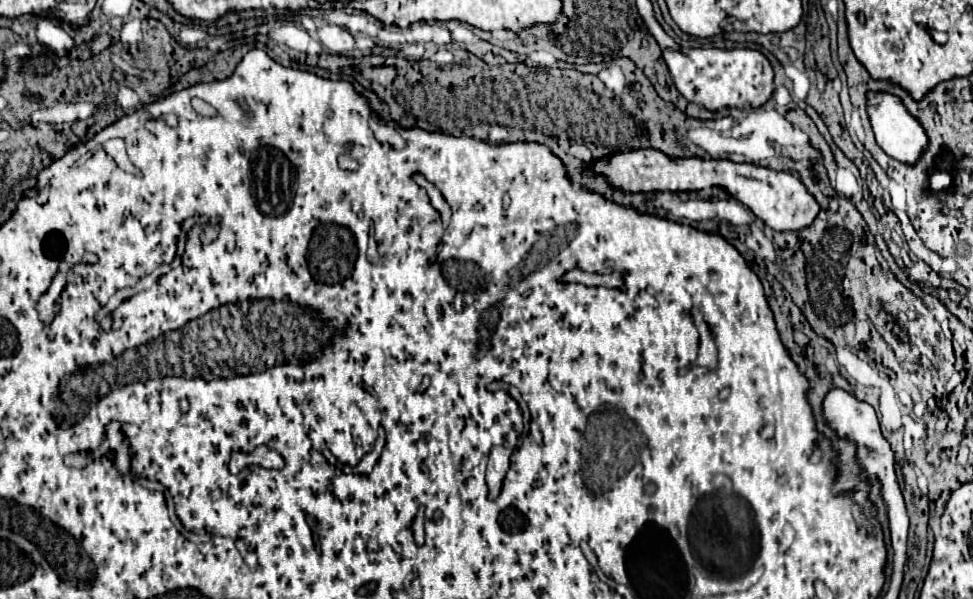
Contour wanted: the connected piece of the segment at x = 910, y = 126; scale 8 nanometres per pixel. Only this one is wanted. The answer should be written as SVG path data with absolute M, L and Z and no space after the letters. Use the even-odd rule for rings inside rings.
M869 93L869 119L871 119L871 125L873 125L873 133L875 133L875 139L877 139L877 145L893 159L897 161L903 161L903 163L917 163L917 157L919 153L927 147L927 135L923 131L923 127L919 125L919 121L915 117L909 115L909 111L905 109L905 105L893 97L893 95L875 95L875 93Z

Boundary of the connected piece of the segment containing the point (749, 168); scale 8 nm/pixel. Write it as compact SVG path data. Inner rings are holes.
M637 149L637 151L619 151L613 155L605 155L587 165L595 175L603 175L613 189L621 189L625 193L653 193L653 191L703 191L721 187L731 197L747 205L763 223L775 231L799 231L811 225L815 215L819 213L819 205L815 197L811 197L805 185L785 171L773 171L759 165L733 163L723 159L669 159L665 153L657 149Z

